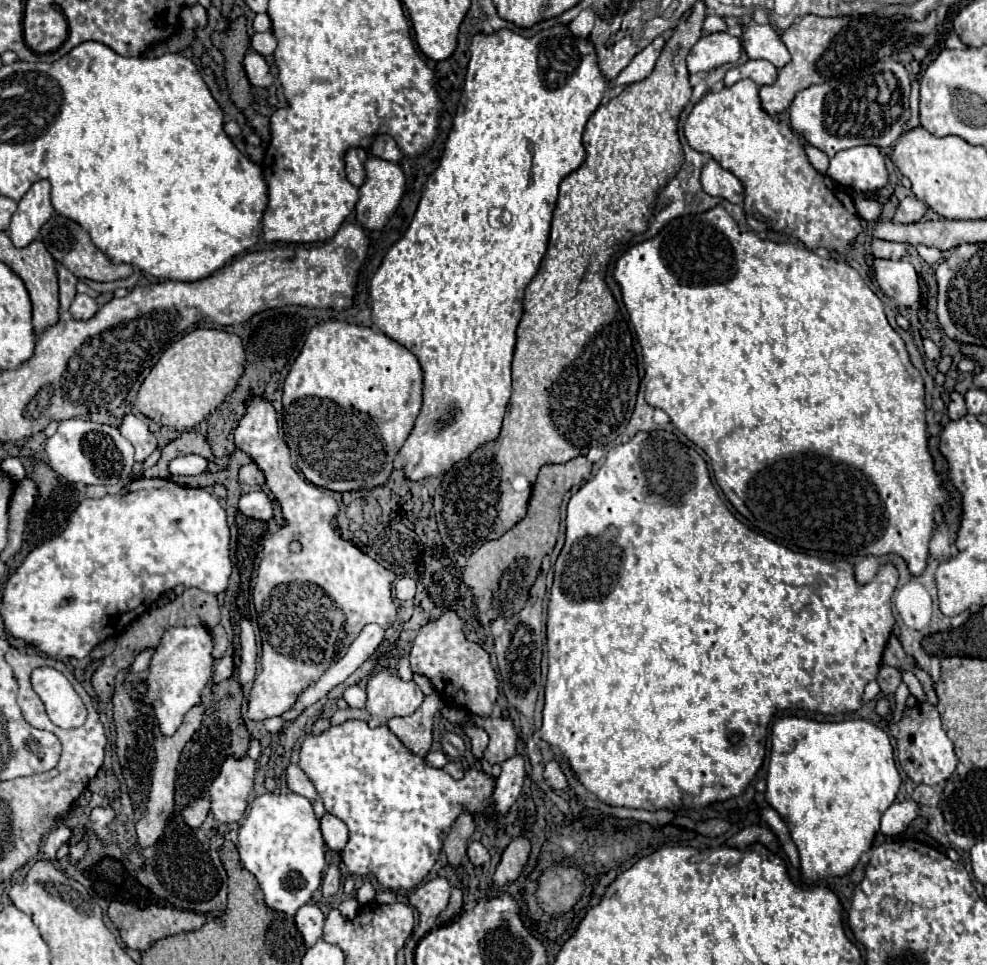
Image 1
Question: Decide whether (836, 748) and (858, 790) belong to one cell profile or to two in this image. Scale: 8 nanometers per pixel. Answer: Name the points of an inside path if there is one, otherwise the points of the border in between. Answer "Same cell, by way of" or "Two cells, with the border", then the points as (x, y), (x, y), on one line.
Same cell, by way of (848, 768)

